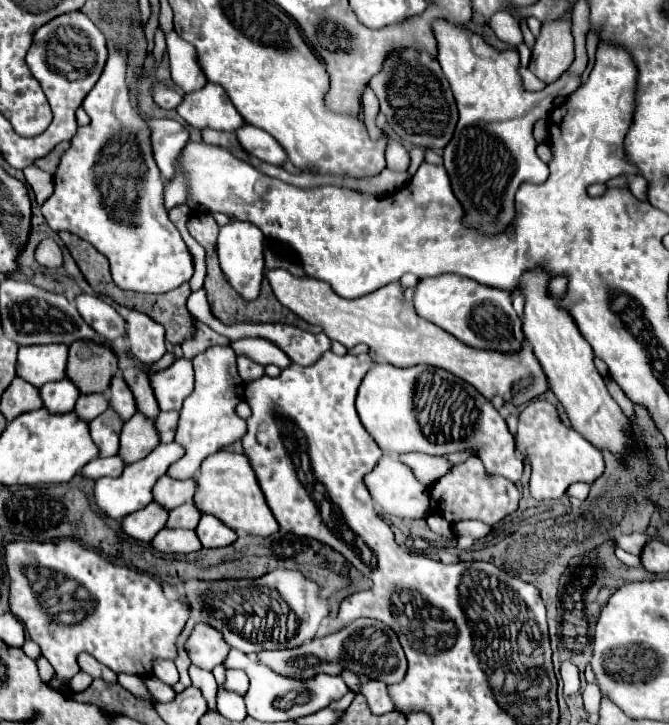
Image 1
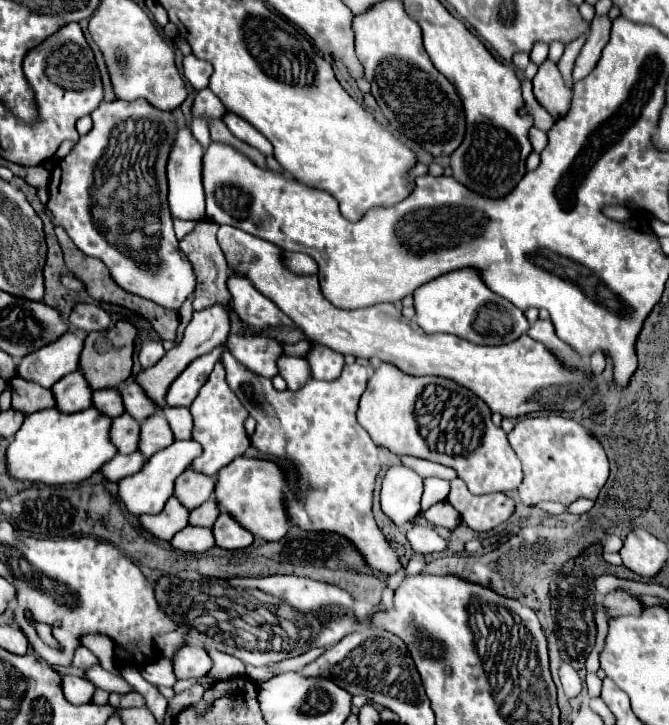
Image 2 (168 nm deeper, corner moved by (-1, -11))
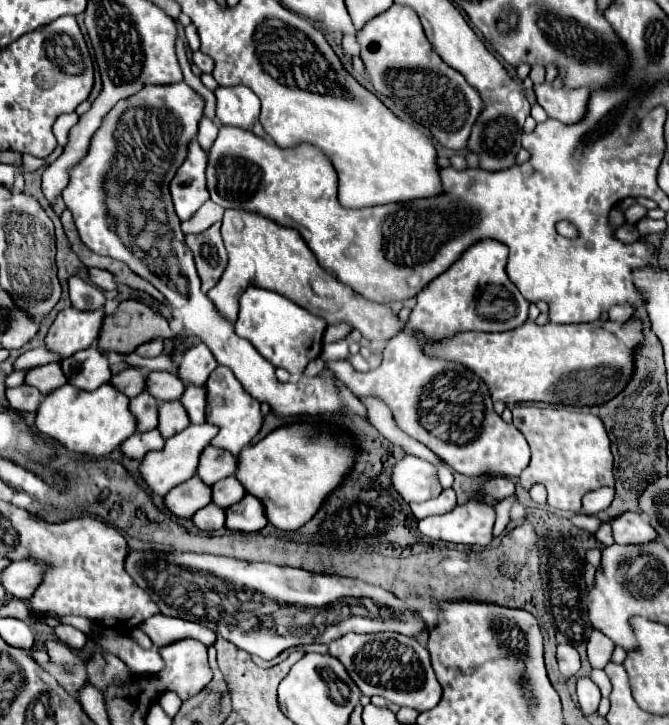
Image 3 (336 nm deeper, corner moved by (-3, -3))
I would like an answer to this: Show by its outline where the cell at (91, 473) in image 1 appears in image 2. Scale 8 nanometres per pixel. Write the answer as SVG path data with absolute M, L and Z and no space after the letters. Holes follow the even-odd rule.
M132 452L128 456L116 454L110 462L104 464L102 472L104 472L104 476L108 480L118 482L118 480L122 480L122 478L126 478L130 474L136 474L144 464L146 464L146 458L140 452Z

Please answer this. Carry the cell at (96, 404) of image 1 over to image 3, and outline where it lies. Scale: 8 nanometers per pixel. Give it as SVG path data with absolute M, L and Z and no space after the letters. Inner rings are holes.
M126 368L120 374L112 376L110 384L114 388L120 388L128 398L136 398L144 390L144 370L140 368Z

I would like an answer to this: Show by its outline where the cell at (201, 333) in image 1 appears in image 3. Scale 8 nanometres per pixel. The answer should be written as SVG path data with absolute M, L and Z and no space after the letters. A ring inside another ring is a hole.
M208 200L190 220L182 222L182 232L184 234L190 234L190 232L202 232L206 230L208 226L212 226L214 222L218 222L224 214L224 208L216 206L212 200Z

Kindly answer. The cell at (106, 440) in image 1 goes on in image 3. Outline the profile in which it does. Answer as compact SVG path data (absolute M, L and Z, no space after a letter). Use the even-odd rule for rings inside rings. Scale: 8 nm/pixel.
M138 394L138 398L130 400L130 412L136 418L136 430L148 432L158 426L158 402L150 398L150 394Z

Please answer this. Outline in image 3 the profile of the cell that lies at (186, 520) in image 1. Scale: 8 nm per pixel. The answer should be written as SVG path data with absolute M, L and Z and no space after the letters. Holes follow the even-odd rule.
M234 476L222 478L212 486L212 502L214 502L214 506L228 508L234 502L238 502L242 496L244 496L244 490L242 490L242 486L238 486L238 480Z

